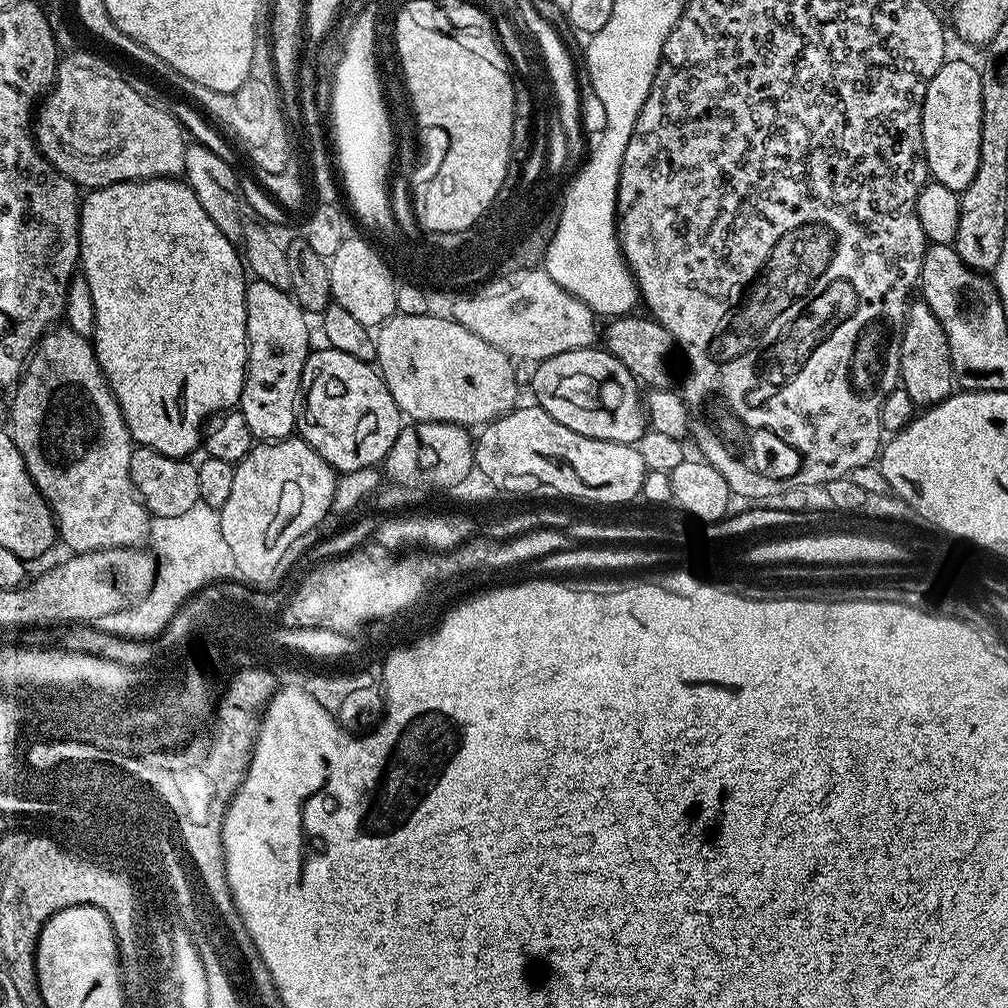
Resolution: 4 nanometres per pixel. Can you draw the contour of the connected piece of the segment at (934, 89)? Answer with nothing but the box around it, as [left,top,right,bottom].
[920,59,982,194]

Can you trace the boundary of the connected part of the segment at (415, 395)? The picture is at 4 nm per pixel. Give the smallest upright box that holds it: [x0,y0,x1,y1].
[375,315,517,426]

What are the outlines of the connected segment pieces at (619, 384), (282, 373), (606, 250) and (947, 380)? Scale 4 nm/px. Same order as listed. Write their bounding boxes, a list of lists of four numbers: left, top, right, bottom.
[[533,346,648,445],[238,279,308,442],[542,223,640,318],[900,302,954,406]]

